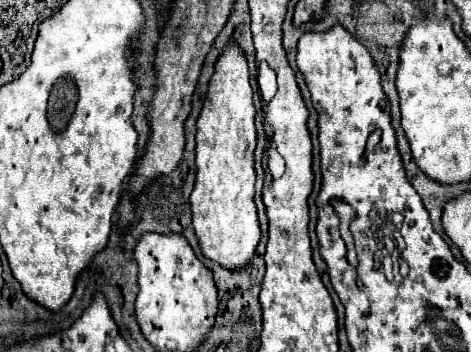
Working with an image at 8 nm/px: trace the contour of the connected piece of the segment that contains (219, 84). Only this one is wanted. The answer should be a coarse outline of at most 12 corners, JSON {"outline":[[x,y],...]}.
{"outline":[[229,43],[197,119],[189,199],[203,255],[249,267],[255,107]]}

